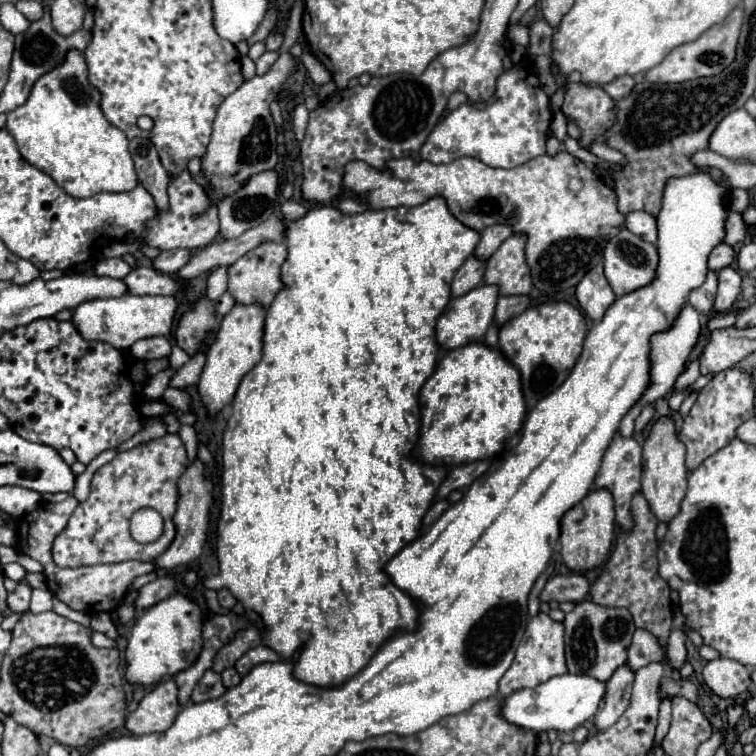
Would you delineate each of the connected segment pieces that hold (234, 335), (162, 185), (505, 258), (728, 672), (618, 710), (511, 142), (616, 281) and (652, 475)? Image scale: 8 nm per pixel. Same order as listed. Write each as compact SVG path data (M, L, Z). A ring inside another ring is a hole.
M235 304L229 314L223 316L215 340L207 352L207 362L199 380L199 394L211 414L221 410L235 396L239 380L261 360L263 324L265 306L261 304Z
M133 138L129 142L129 152L135 162L139 182L153 196L157 210L167 210L169 208L169 196L167 196L169 176L159 162L159 156L157 156L153 142L145 140L145 138Z
M527 234L509 236L499 250L487 260L485 284L497 284L505 296L515 296L531 290L531 272L525 258Z
M717 658L703 668L705 684L721 698L737 698L751 686L749 670L731 658Z
M627 664L619 666L613 672L613 676L607 680L607 692L603 698L605 704L595 716L595 724L599 730L615 724L621 718L621 714L627 710L627 704L631 698L629 690L633 686L633 680L635 680L635 672Z
M529 62L503 72L497 80L497 102L485 110L461 104L435 126L421 148L421 158L433 164L453 162L461 156L473 156L493 168L515 168L527 160L545 154L547 130L553 120L549 96L541 90L539 78Z
M623 228L617 238L611 238L611 242L605 246L603 254L605 254L605 262L603 262L605 276L607 276L617 298L625 296L629 292L635 292L643 286L649 286L657 276L657 272L655 272L657 266L659 266L657 248L653 244L641 240L639 236L631 234L627 228Z
M661 416L653 424L653 428L643 444L643 488L641 488L641 492L645 494L657 520L669 522L671 516L675 516L675 512L679 512L679 504L685 496L685 488L687 488L685 444L677 436L675 420L671 416Z

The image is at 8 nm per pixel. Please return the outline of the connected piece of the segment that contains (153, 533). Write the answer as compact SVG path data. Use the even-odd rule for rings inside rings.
M141 508L131 516L131 534L137 542L153 542L163 532L163 518L153 508Z

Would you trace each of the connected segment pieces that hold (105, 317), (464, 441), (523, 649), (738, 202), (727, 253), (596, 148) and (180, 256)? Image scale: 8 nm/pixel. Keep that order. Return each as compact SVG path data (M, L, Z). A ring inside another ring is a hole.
M125 294L121 298L107 298L107 300L91 300L83 302L73 310L73 324L81 332L85 340L99 340L109 342L119 350L131 348L137 340L163 336L173 340L173 320L177 312L177 300L173 296L135 296Z
M469 342L461 348L447 350L445 356L439 360L435 372L429 376L429 380L423 384L419 392L419 404L421 404L421 438L417 456L421 456L429 464L437 466L453 466L473 460L483 460L499 454L505 446L505 442L521 430L527 408L521 392L521 376L519 370L507 360L507 356L497 350L489 348L485 342Z
M539 612L535 618L529 620L523 642L519 644L515 652L515 660L511 668L505 672L505 676L499 682L499 694L501 696L511 696L517 690L523 688L535 688L543 682L547 682L553 676L567 674L565 668L565 643L564 643L564 626L561 622L555 622L549 614Z
M733 190L731 192L731 210L737 210L737 212L743 212L745 208L749 206L749 194L745 190Z
M717 244L709 254L707 266L709 266L709 270L719 272L721 268L729 266L733 262L733 258L735 258L735 250L729 244Z
M595 142L595 144L589 144L589 150L603 162L611 162L611 164L617 164L623 160L623 154L621 152L615 152L613 148L607 148L605 144L601 142Z
M181 248L179 250L165 250L153 260L153 266L165 274L177 274L189 260L191 260L189 250L181 250Z

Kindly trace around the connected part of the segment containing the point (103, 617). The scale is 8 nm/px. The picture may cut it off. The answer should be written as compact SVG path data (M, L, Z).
M107 612L95 614L91 618L91 630L103 632L107 638L113 638L113 640L117 638L117 628L115 628L115 624L113 624L113 620L111 620L111 616Z

